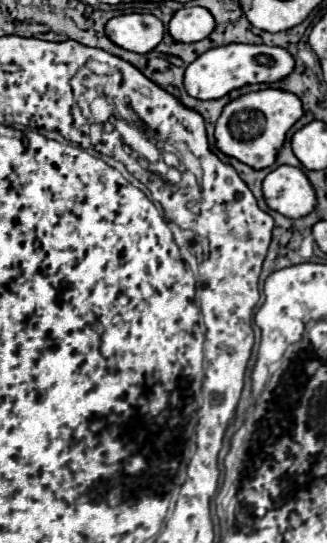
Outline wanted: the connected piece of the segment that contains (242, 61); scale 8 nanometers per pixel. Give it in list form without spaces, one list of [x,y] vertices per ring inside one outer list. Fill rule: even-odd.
[[[228,44],[210,48],[202,56],[198,56],[184,74],[184,88],[192,98],[198,100],[216,100],[226,96],[228,92],[242,88],[246,84],[260,84],[260,82],[280,82],[288,78],[294,70],[294,56],[284,48],[272,48],[264,44]]]

